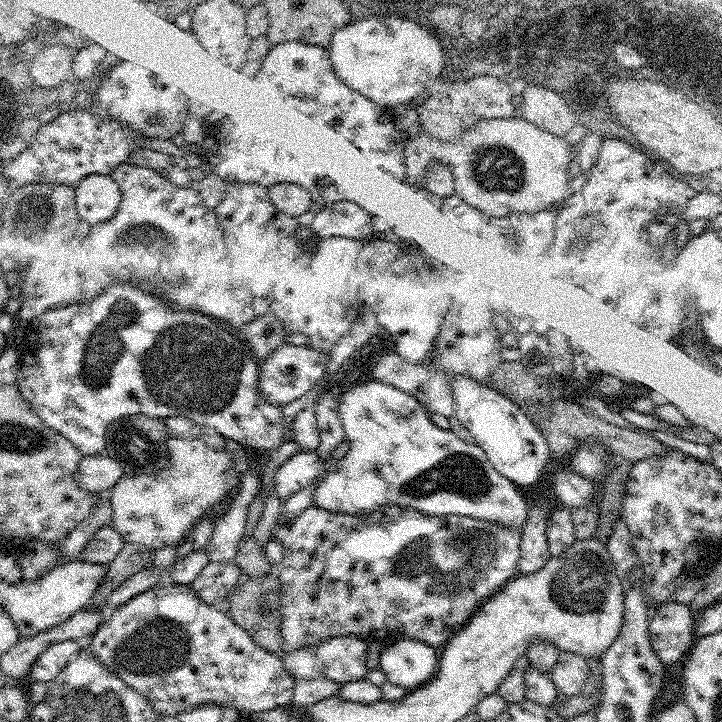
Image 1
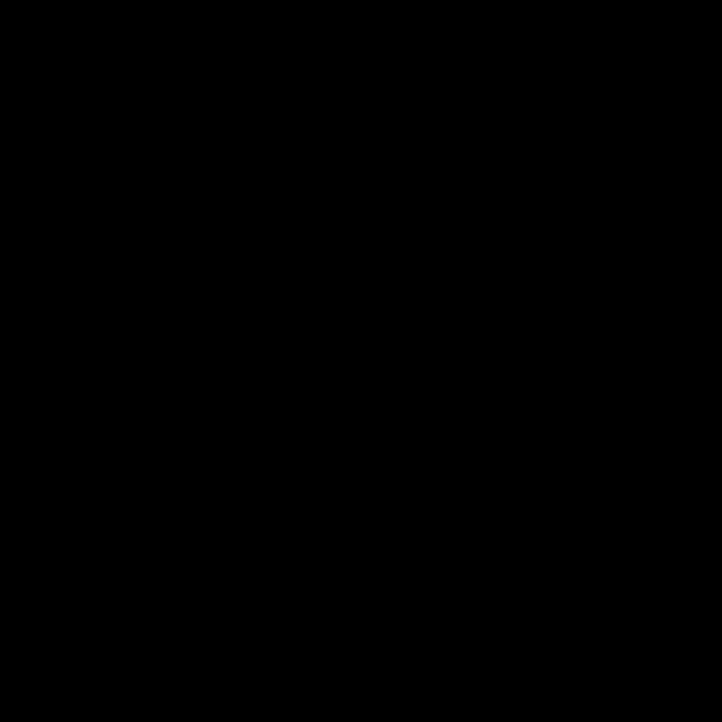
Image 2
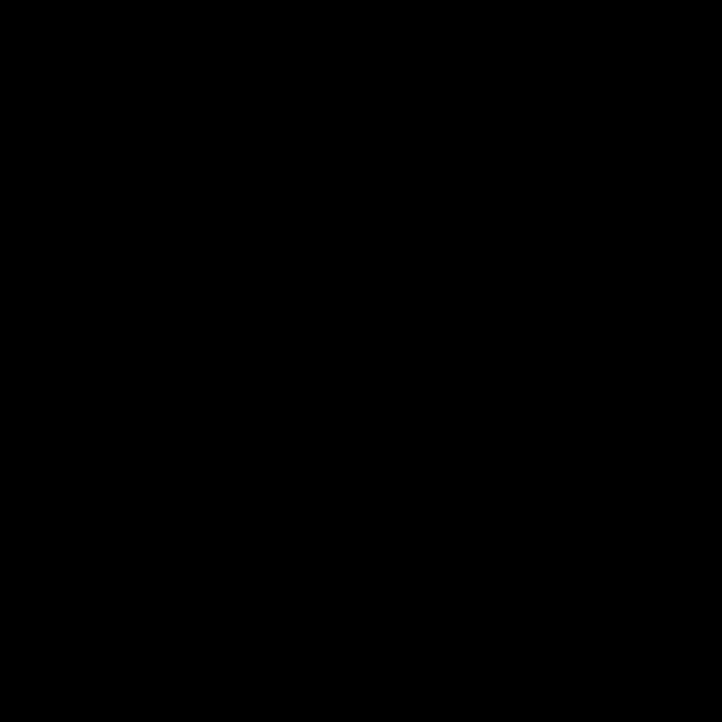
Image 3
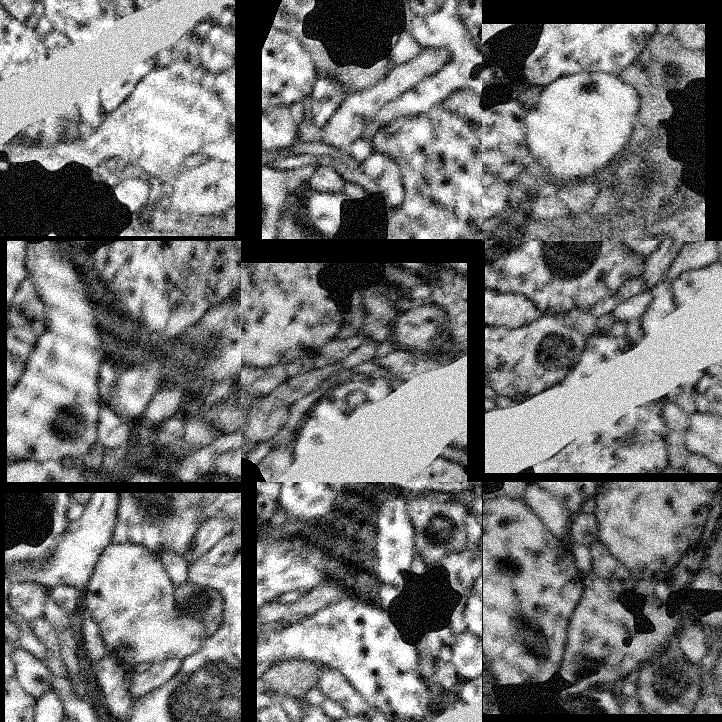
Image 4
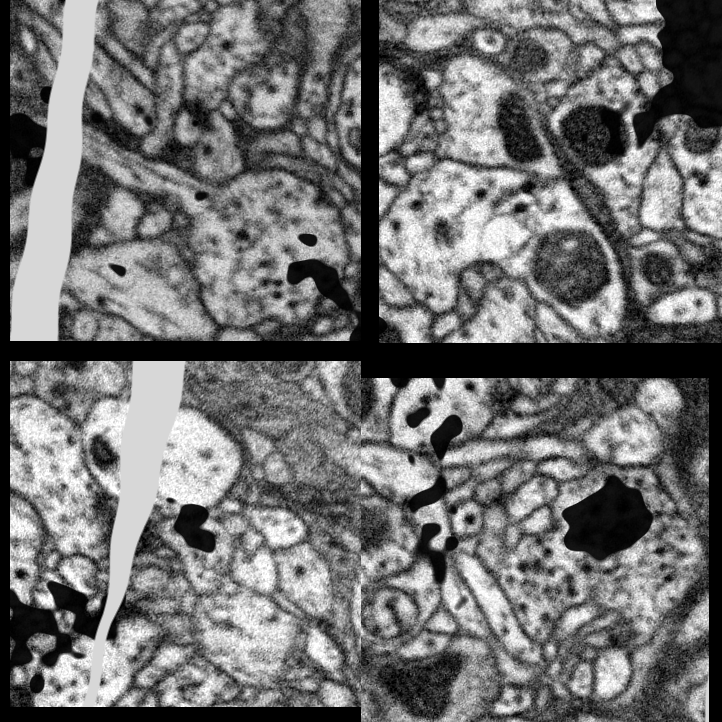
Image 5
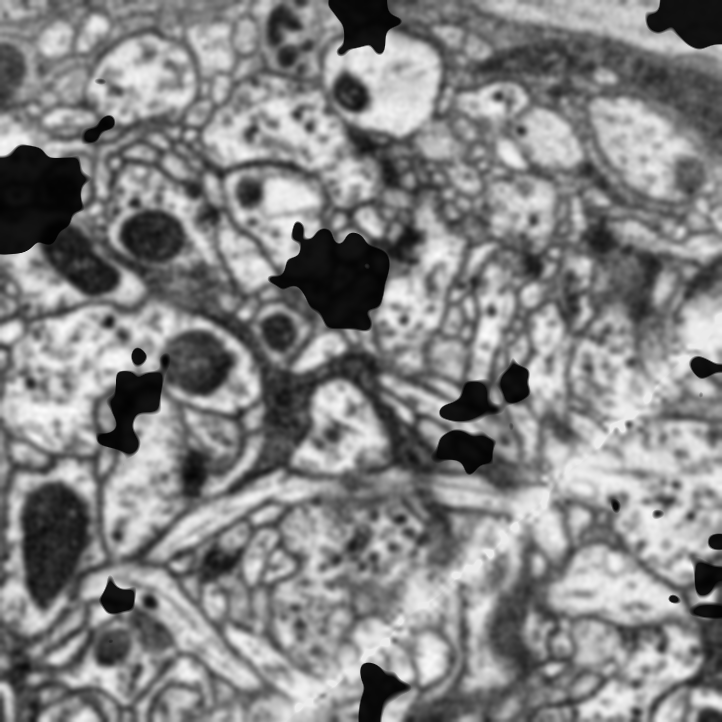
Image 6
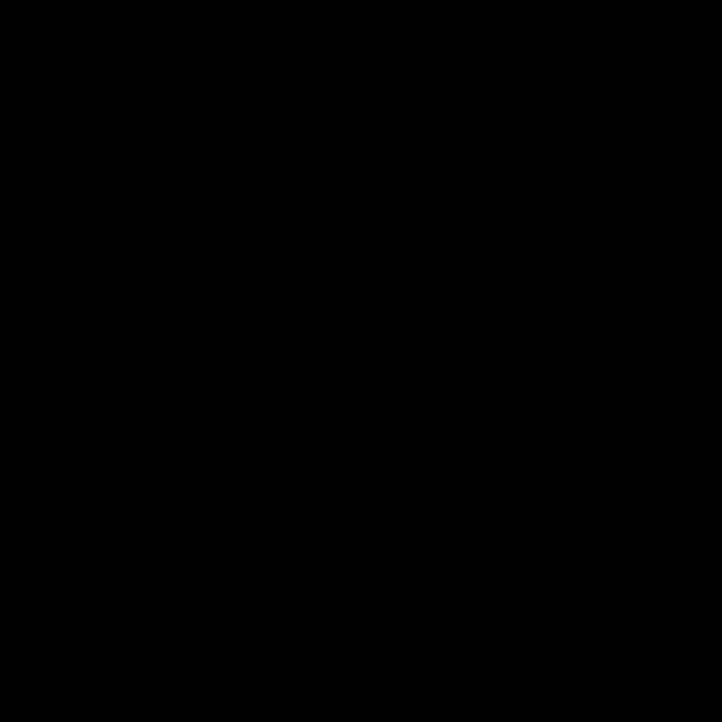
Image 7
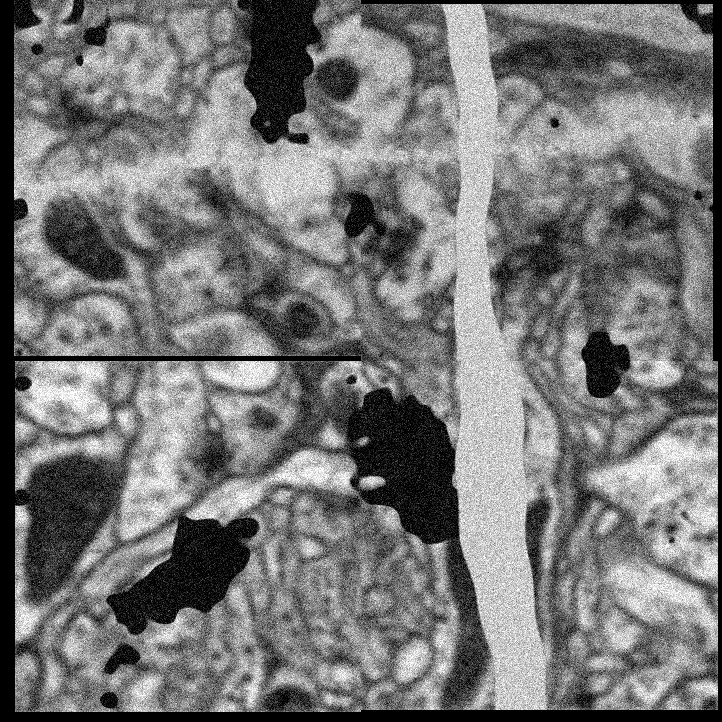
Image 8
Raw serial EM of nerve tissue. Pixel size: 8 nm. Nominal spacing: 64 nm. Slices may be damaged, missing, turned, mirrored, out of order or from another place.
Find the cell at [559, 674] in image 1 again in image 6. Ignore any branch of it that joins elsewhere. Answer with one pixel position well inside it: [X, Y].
[595, 641]

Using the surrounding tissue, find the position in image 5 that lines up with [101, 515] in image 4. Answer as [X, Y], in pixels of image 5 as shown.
[363, 456]

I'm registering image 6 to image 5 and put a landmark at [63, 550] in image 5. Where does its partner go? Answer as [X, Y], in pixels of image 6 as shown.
[343, 203]

